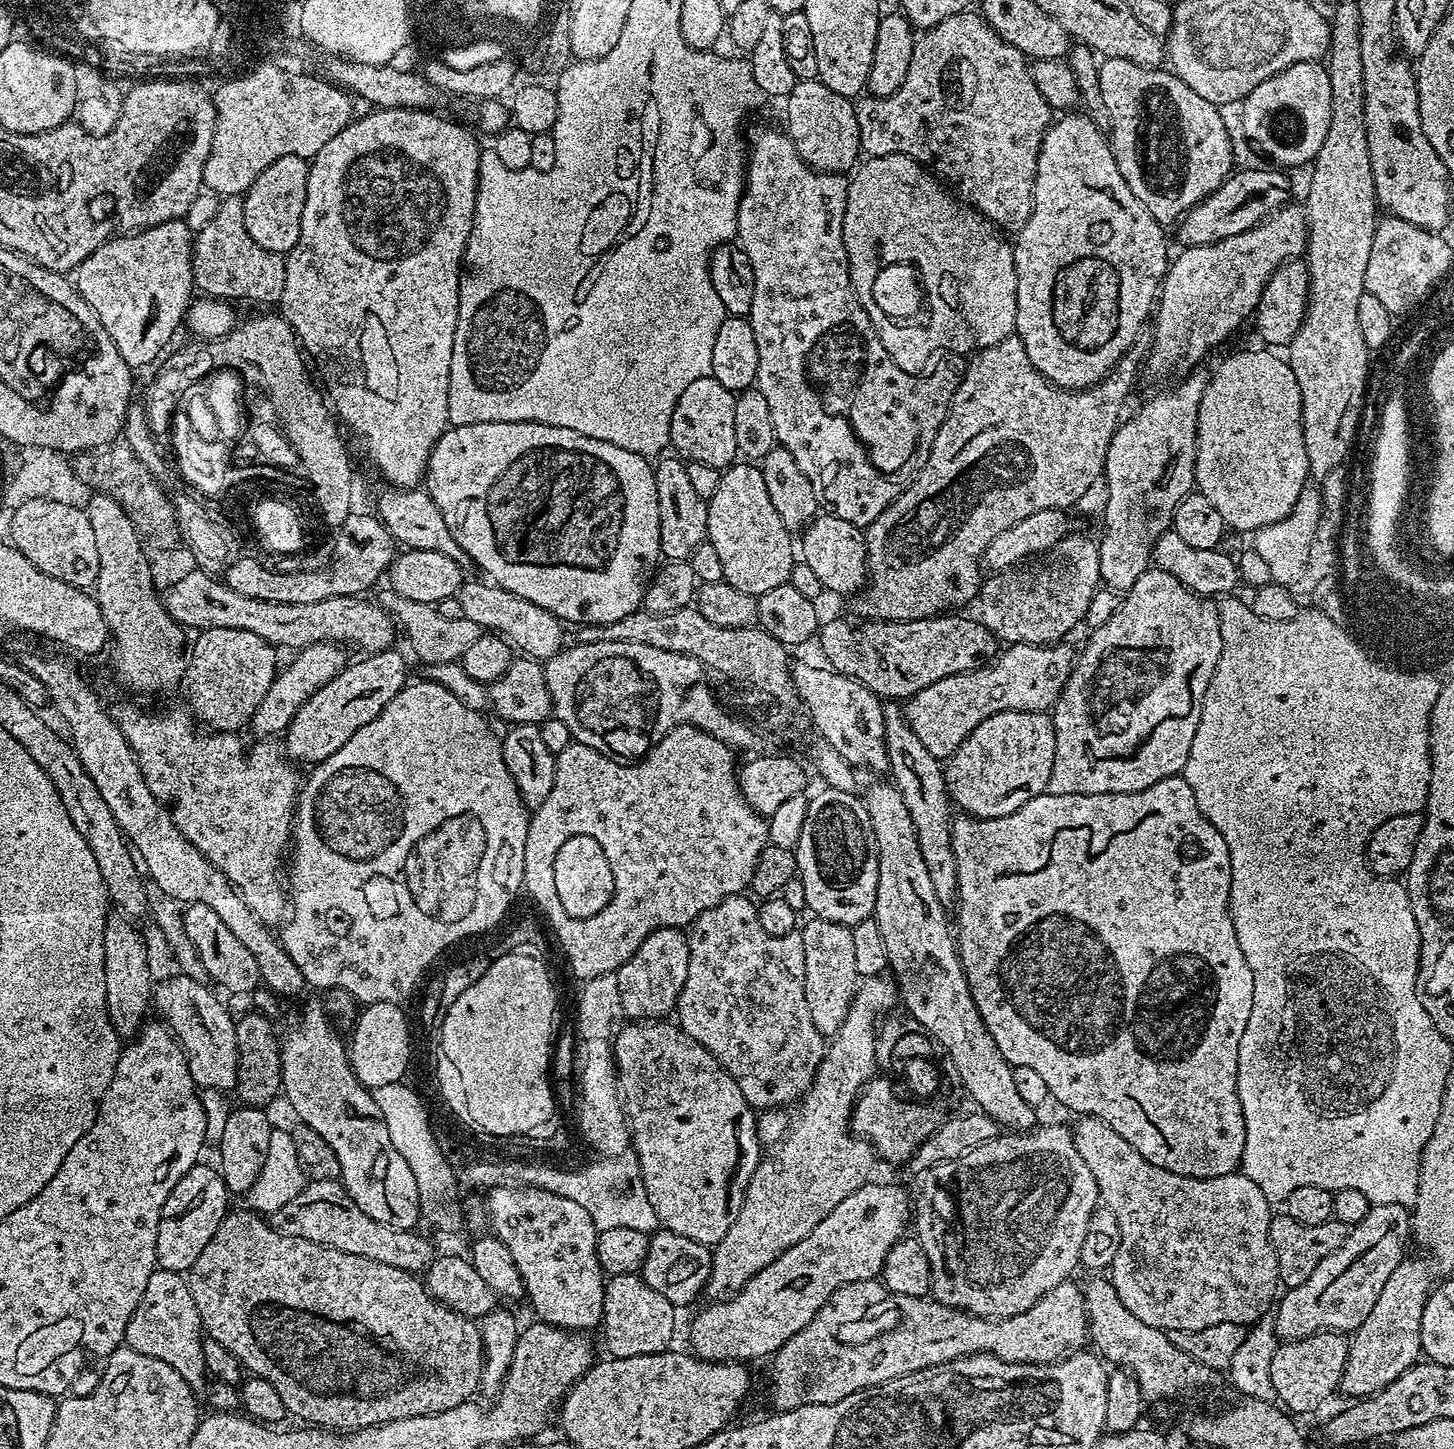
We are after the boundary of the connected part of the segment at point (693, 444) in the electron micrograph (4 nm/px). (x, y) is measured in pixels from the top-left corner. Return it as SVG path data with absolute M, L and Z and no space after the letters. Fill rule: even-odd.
M712 376L698 378L682 390L678 406L670 418L670 444L685 461L702 462L718 469L729 467L737 459L734 446L734 402L737 393L726 390Z

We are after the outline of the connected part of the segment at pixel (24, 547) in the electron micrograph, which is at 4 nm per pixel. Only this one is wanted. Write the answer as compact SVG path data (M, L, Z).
M27 499L10 512L10 518L10 542L26 554L42 574L50 574L50 578L58 578L75 588L88 590L95 585L100 569L98 542L94 542L94 526L90 526L85 509L56 501Z

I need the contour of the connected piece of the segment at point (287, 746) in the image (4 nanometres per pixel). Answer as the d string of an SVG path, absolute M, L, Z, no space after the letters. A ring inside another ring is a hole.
M396 651L373 652L360 658L364 660L358 661L357 664L347 663L339 675L316 691L301 706L298 714L294 714L287 732L283 733L282 747L285 753L293 761L305 760L308 766L318 765L326 758L330 758L330 754L342 750L342 746L346 746L346 742L350 742L350 738L354 738L354 734L358 734L358 730L362 730L362 726L366 726L366 722L374 722L374 718L378 718L378 714L382 714L382 710L386 710L386 706L404 689L404 685L410 680L408 664L404 661L403 654Z

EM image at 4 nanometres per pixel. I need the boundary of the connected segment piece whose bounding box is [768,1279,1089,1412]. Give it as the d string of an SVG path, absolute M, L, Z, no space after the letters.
M879 1279L859 1280L858 1282L850 1282L846 1286L842 1286L838 1290L834 1290L834 1294L827 1300L818 1310L818 1314L814 1314L814 1318L806 1326L802 1326L802 1330L798 1330L798 1334L794 1334L787 1342L775 1352L771 1357L772 1363L772 1381L768 1384L768 1392L772 1395L772 1408L785 1412L791 1408L798 1406L822 1406L830 1402L838 1402L842 1398L846 1398L855 1392L861 1392L864 1388L877 1388L880 1384L890 1382L899 1376L905 1376L911 1372L917 1372L923 1368L929 1368L935 1364L942 1362L950 1362L959 1356L973 1356L979 1352L989 1352L992 1356L1002 1358L1011 1364L1053 1364L1056 1360L1062 1360L1065 1356L1083 1349L1088 1335L1088 1315L1084 1309L1084 1293L1079 1283L1065 1282L1054 1286L1054 1290L1047 1292L1042 1298L1038 1298L1038 1302L1034 1302L1034 1306L1030 1306L1030 1310L1026 1310L1022 1314L1014 1314L1013 1316L1002 1316L999 1319L989 1318L987 1316L972 1316L968 1312L963 1312L957 1308L950 1308L945 1304L940 1304L931 1298L921 1298L919 1296L907 1296L906 1294L894 1294L888 1288L884 1287Z

